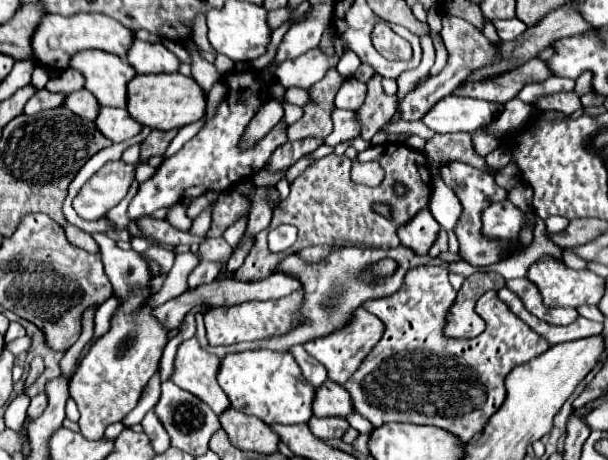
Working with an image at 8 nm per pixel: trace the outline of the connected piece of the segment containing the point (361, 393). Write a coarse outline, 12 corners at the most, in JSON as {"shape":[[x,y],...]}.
{"shape":[[420,265],[364,303],[382,341],[346,381],[376,427],[468,443],[506,375],[548,351],[496,291],[474,339],[446,337],[456,291]]}

